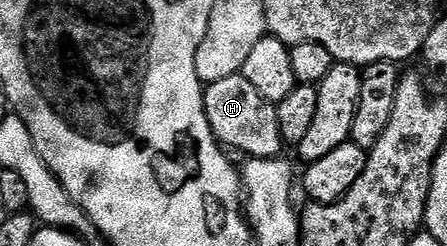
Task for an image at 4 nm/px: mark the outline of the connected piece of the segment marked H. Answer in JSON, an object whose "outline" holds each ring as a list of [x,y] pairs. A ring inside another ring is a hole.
{"outline":[[[243,75],[221,78],[221,82],[206,85],[203,90],[203,105],[209,118],[209,126],[216,140],[224,149],[236,148],[247,158],[270,160],[278,157],[285,145],[281,138],[281,126],[277,126],[277,110]]]}

